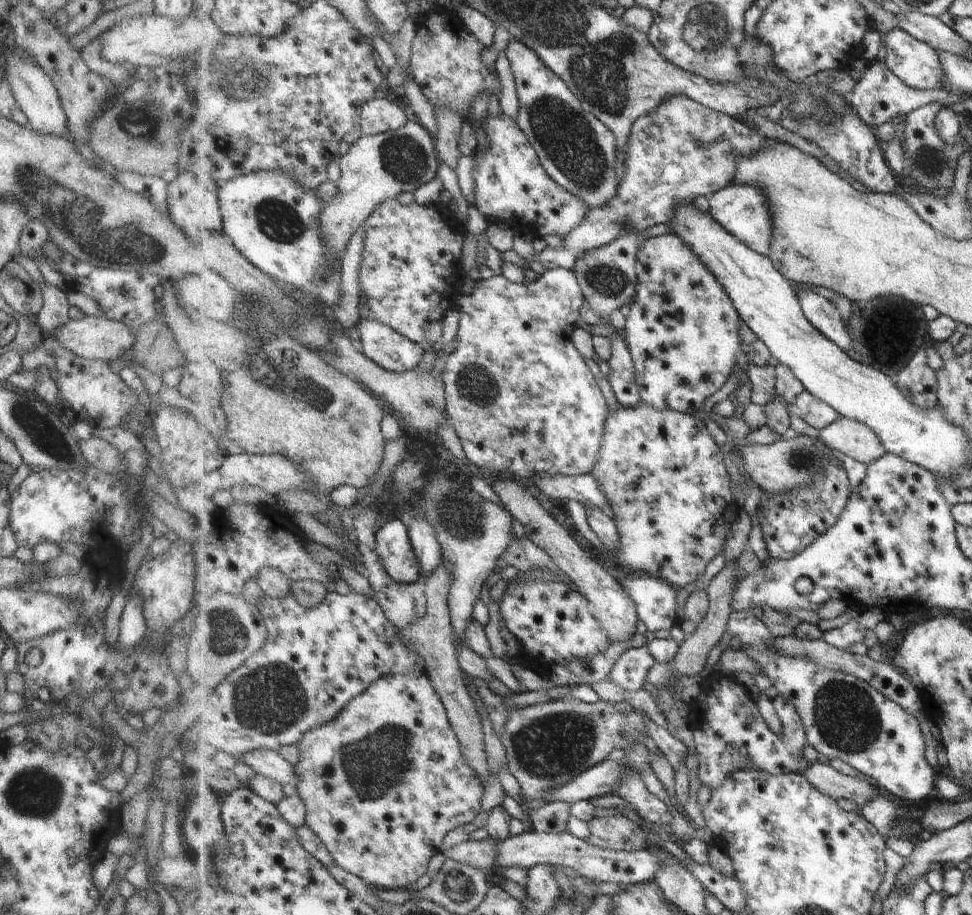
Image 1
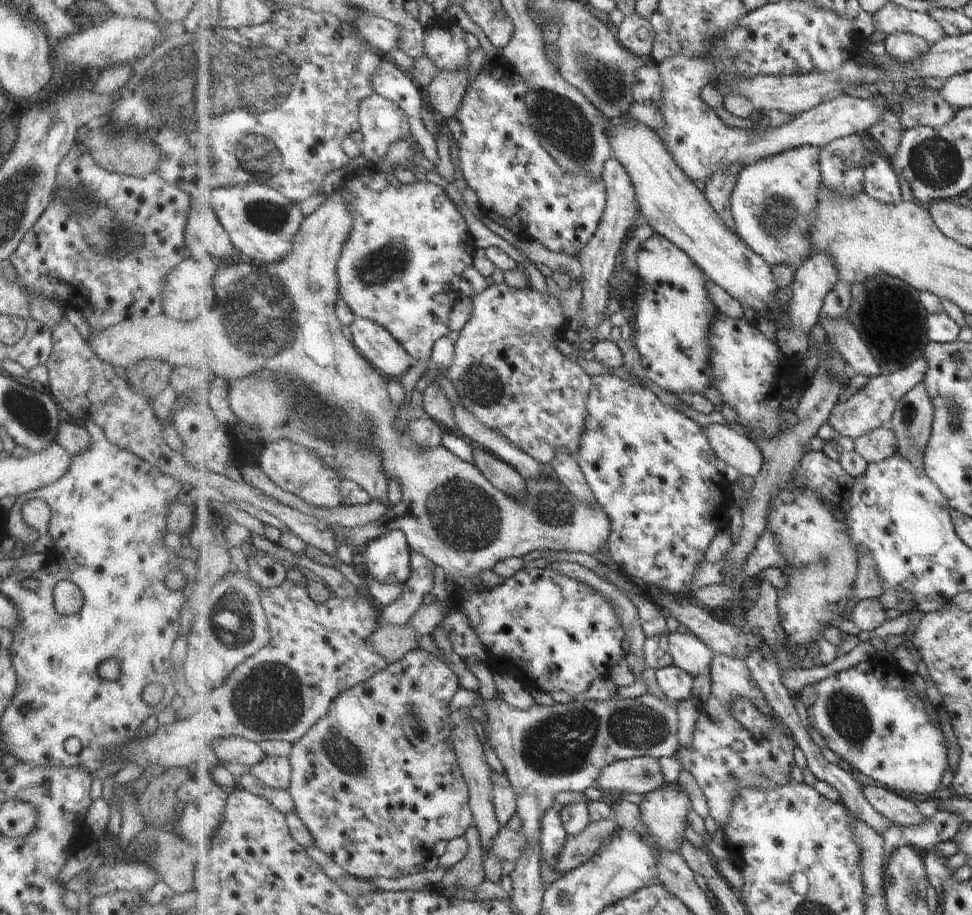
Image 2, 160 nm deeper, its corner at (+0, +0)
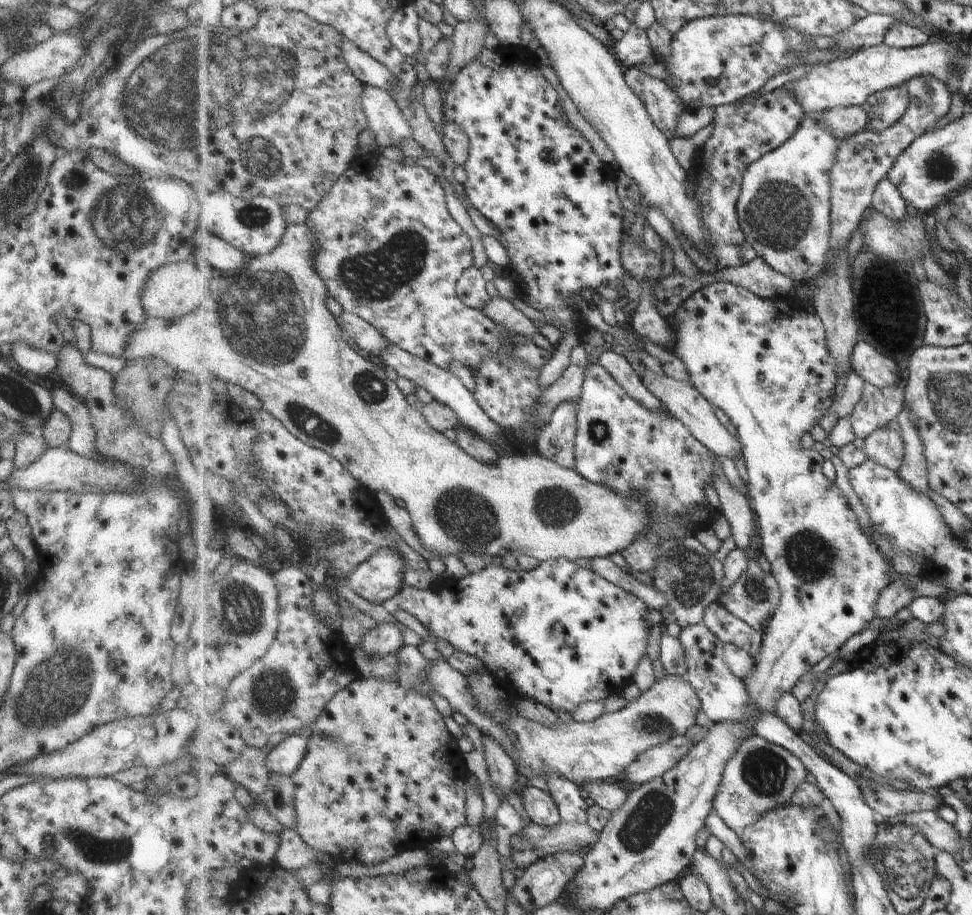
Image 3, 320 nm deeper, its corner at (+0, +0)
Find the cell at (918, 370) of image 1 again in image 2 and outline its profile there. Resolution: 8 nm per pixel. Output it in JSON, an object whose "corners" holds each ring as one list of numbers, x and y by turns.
{"corners":[[921,382,898,402,889,422,889,428,898,436,899,454,923,470,933,421,934,406]]}

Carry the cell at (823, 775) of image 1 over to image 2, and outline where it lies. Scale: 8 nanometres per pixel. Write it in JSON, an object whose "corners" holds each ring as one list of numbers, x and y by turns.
{"corners":[[862,786,868,801,885,818,892,820,901,827,919,826,928,820,921,814,921,810,907,798,900,796,897,791,883,788,883,786]]}

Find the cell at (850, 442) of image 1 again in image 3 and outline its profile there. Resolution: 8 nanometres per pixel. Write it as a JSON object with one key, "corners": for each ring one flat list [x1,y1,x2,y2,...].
{"corners":[[878,429,864,439,862,450,868,459,886,468,899,471,905,464,906,445,902,434,896,429]]}

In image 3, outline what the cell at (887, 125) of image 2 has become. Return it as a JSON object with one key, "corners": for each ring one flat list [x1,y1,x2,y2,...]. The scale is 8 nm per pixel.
{"corners":[[906,84,873,94,862,107,868,113,869,130,885,132,897,125,909,109]]}

